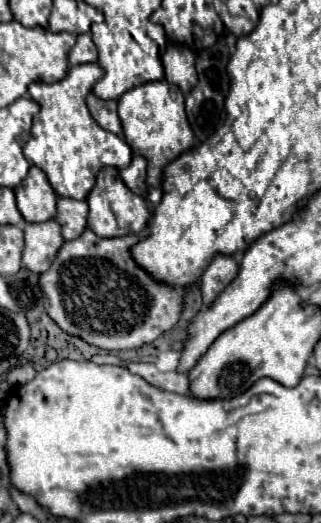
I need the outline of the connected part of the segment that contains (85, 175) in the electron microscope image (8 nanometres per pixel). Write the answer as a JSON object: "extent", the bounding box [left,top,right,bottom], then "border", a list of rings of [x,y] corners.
{"extent":[24,62,132,200],"border":[[[98,62],[72,66],[64,80],[54,84],[32,82],[28,86],[30,96],[40,104],[38,118],[34,118],[30,140],[24,146],[24,156],[44,170],[58,196],[84,200],[96,182],[96,174],[104,166],[126,168],[132,160],[130,146],[116,134],[98,126],[86,108],[86,96],[94,82],[102,78],[104,70]]]}

